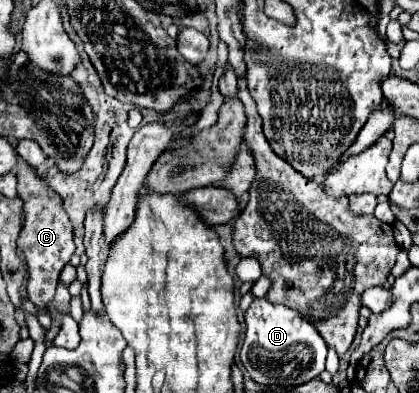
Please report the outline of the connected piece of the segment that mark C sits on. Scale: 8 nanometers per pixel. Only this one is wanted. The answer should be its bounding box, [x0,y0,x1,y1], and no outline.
[16,157,76,311]

